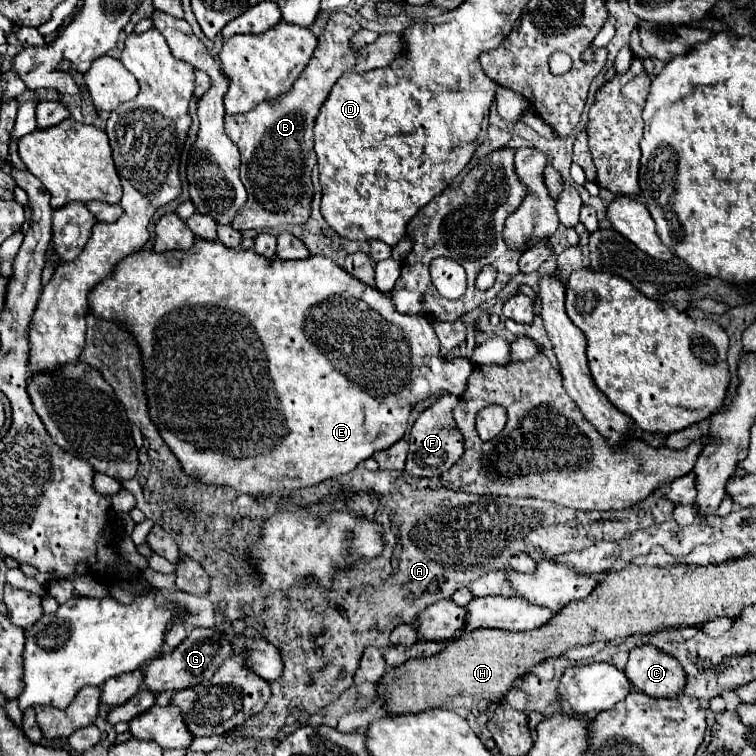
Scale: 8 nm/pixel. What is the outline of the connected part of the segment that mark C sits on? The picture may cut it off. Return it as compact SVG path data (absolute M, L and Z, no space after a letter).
M654 645L634 647L624 673L632 687L648 697L672 697L686 685L686 673L680 663Z

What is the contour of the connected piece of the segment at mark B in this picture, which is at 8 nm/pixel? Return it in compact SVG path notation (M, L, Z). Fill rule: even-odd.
M338 11L326 23L318 47L308 67L294 81L292 89L272 101L260 103L254 111L226 115L226 135L236 143L242 155L240 179L248 191L248 201L236 215L232 227L238 231L276 227L282 223L304 225L310 219L312 181L310 173L316 163L314 153L314 119L326 101L332 85L346 73L366 73L390 63L402 49L398 33L380 35L374 43L352 47L352 37L360 31L356 19Z

